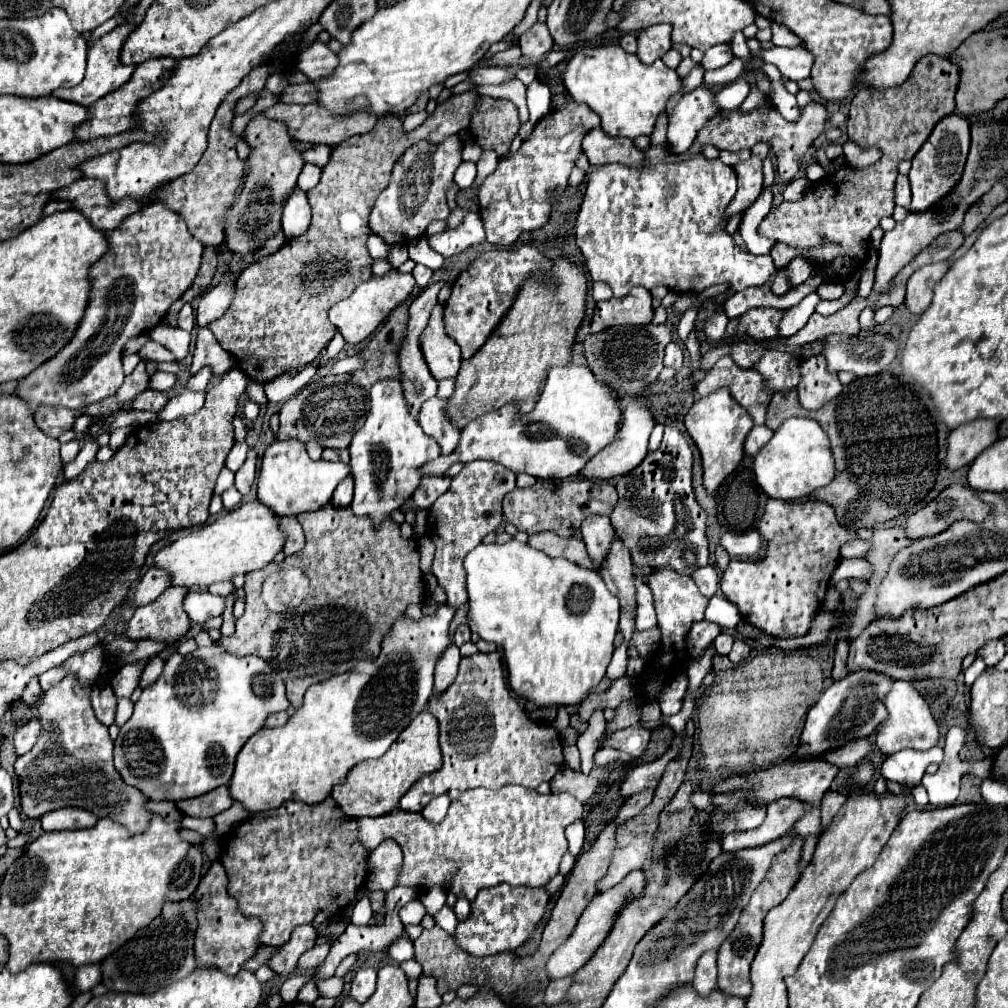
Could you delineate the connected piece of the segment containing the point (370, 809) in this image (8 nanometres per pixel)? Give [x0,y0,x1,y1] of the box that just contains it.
[331,711,441,817]

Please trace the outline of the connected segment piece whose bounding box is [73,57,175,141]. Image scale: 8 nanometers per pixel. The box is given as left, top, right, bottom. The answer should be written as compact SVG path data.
M165 57L165 59L149 59L149 61L141 63L141 65L137 65L131 79L123 87L119 87L117 91L105 95L103 99L99 99L97 103L87 107L89 115L87 115L87 119L83 123L79 123L75 127L75 131L73 131L75 139L77 141L89 141L89 139L95 139L95 137L107 137L107 135L117 135L117 133L127 131L129 125L131 125L129 123L131 113L133 113L137 101L147 97L149 93L153 93L157 87L161 87L165 83L165 79L169 77L169 73L173 69L173 63L175 63L175 59Z

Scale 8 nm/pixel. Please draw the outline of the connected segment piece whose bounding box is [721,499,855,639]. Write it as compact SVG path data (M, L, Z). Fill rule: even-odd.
M769 499L757 531L769 543L765 559L732 558L723 573L721 591L739 607L743 619L761 631L779 639L805 635L811 617L823 603L829 577L839 563L839 547L855 539L855 531L847 531L837 523L831 505L811 499L799 503Z

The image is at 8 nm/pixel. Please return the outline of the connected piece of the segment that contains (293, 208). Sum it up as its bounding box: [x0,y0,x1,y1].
[281,189,311,239]

